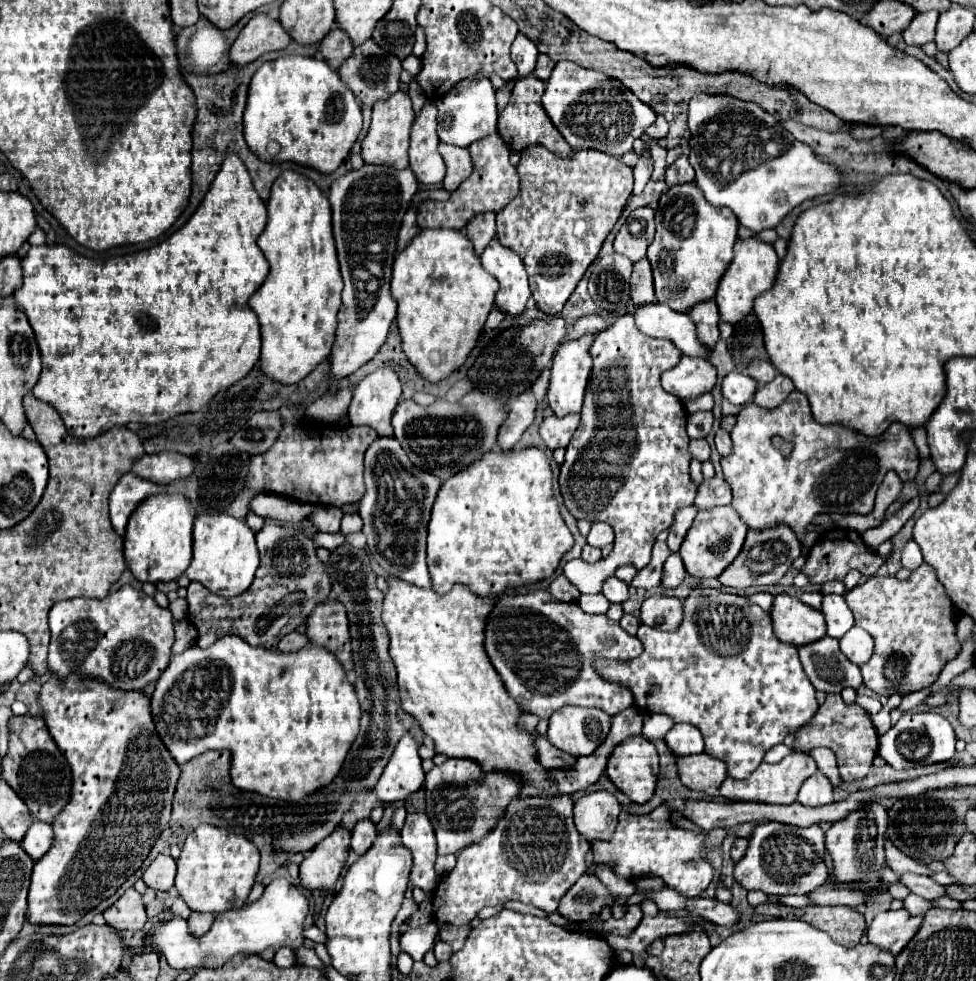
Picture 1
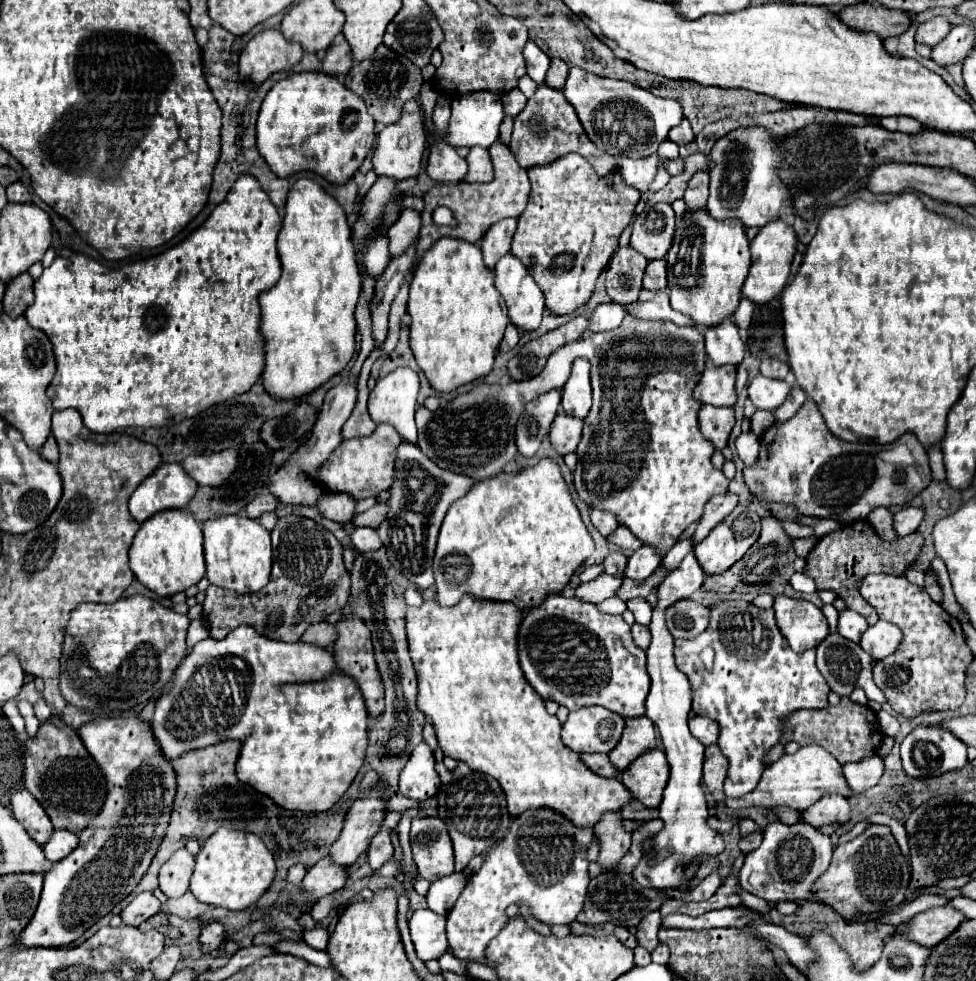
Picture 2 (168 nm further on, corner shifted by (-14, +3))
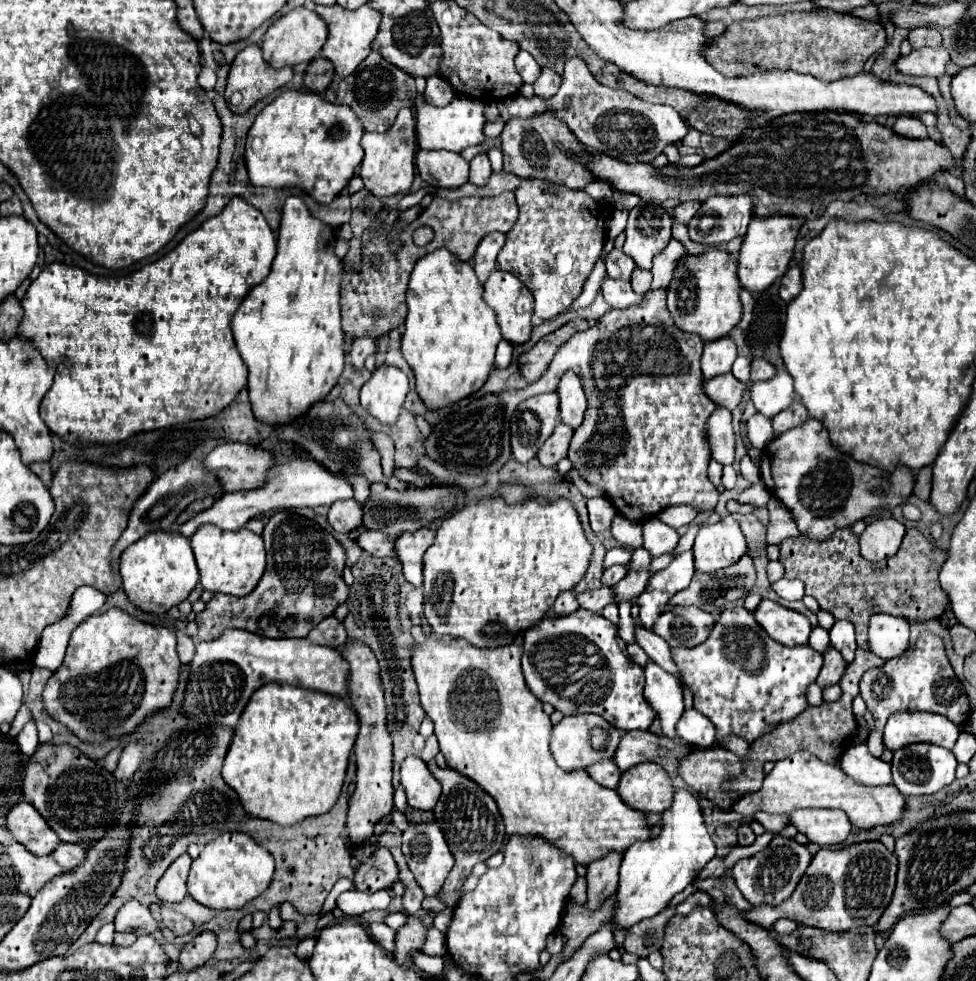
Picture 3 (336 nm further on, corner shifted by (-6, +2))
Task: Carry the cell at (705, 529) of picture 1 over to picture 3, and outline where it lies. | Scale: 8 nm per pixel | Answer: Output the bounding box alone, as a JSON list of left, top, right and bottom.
[692,515,748,573]

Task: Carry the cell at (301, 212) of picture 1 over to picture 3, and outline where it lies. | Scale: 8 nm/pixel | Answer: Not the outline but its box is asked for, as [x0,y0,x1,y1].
[232,197,344,423]

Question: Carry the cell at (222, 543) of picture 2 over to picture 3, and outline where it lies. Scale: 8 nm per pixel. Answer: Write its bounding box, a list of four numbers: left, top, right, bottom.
[190,525,266,597]

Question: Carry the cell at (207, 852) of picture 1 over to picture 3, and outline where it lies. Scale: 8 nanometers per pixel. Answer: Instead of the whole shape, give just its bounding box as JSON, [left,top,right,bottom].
[188,831,274,911]

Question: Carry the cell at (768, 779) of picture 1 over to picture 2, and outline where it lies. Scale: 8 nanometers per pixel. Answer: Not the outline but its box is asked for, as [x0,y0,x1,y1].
[724,744,854,812]

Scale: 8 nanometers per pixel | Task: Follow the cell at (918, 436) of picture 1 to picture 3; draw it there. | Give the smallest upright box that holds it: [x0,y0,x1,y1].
[914,467,932,499]

